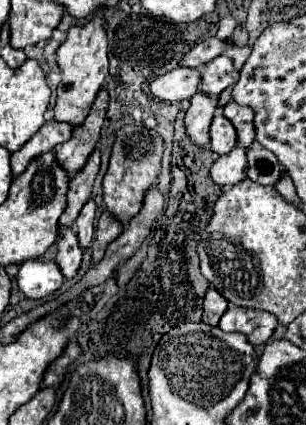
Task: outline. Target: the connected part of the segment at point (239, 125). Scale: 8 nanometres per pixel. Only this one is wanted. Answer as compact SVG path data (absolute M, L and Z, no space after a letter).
M229 101L223 107L223 115L233 123L233 127L237 131L237 147L247 149L255 139L255 135L253 135L253 111L249 107L243 107L243 105Z

